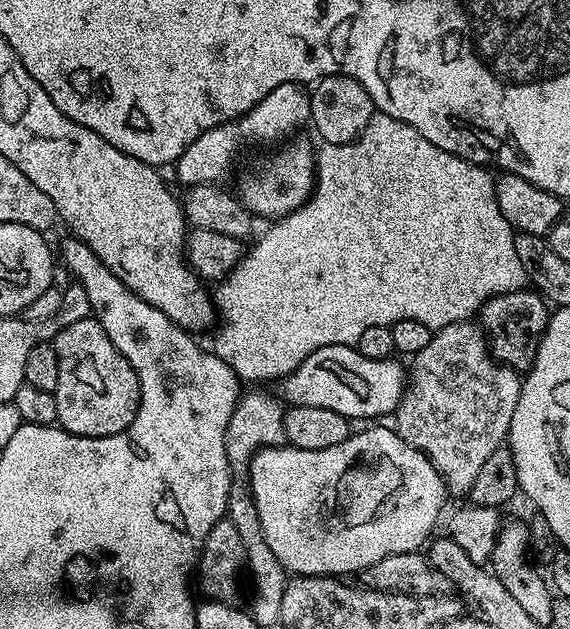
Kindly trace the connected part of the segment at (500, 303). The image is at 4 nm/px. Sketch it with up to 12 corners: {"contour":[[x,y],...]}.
{"contour":[[526,288],[477,310],[492,354],[516,371],[534,363],[548,302]]}

